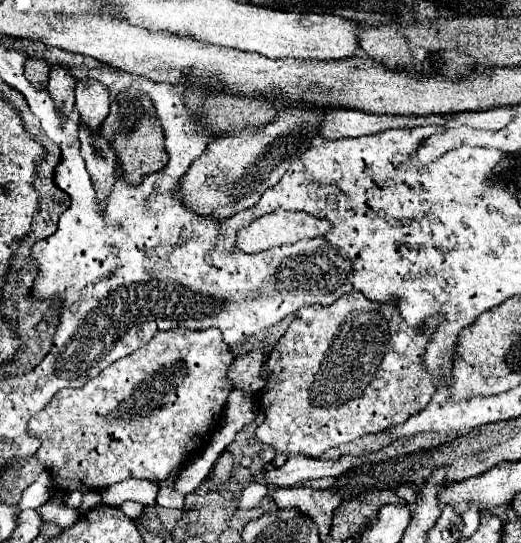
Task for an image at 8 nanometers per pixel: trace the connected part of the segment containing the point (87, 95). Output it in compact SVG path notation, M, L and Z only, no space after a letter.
M81 80L75 88L75 108L79 122L85 122L89 130L99 130L105 114L109 114L109 92L97 80Z

